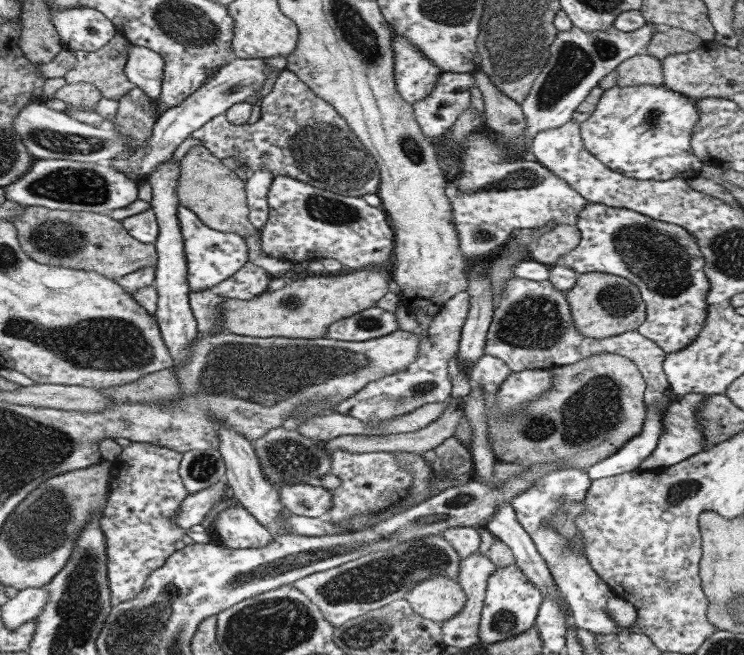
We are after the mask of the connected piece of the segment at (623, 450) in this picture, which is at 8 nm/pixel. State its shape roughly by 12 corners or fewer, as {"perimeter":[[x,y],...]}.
{"perimeter":[[654,407],[638,436],[587,468],[591,481],[638,469],[663,432]]}

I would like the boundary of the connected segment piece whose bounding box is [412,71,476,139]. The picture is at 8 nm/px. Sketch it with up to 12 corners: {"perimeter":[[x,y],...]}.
{"perimeter":[[442,71],[412,104],[426,138],[449,132],[471,105],[473,73]]}

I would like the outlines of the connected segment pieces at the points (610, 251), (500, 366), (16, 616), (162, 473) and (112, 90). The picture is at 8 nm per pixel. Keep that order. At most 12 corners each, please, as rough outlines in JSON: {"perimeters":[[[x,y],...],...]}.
{"perimeters":[[[586,205],[555,264],[631,280],[666,354],[703,327],[710,281],[676,224]],[[485,354],[468,370],[471,382],[498,388],[511,368]],[[46,585],[19,590],[1,605],[3,623],[15,629],[41,613]],[[132,443],[99,518],[113,606],[187,534],[183,453]],[[117,32],[97,51],[75,51],[66,82],[94,84],[119,100],[125,73],[129,40]]]}

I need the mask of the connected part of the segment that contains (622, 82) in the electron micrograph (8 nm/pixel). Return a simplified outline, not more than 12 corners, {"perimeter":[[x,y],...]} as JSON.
{"perimeter":[[644,51],[621,62],[617,85],[663,85],[662,61]]}

